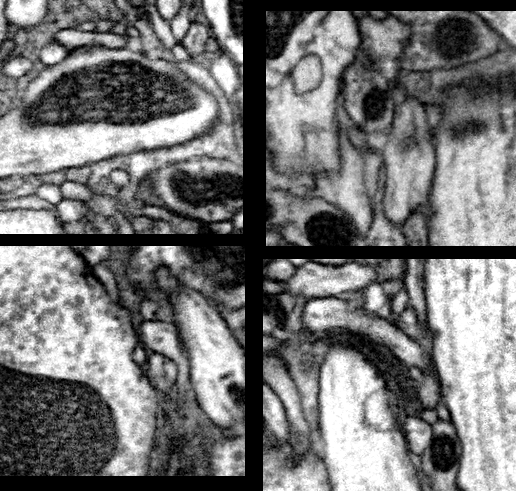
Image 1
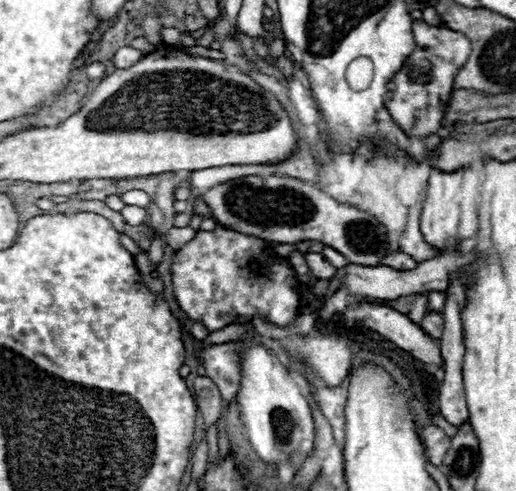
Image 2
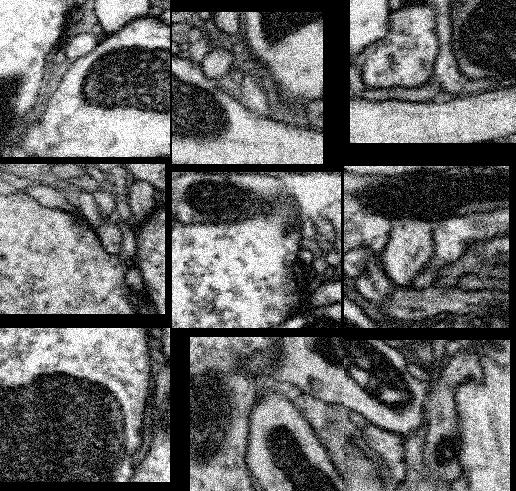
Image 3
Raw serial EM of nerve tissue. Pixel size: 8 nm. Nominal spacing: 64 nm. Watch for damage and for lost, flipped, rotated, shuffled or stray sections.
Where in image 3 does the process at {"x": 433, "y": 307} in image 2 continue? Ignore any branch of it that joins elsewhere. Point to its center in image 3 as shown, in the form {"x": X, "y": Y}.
{"x": 456, "y": 233}

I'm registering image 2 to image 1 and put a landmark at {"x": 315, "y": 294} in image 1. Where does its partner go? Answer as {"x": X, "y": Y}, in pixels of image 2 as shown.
{"x": 349, "y": 295}

